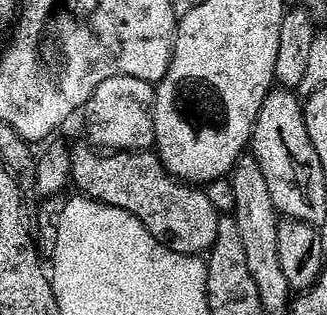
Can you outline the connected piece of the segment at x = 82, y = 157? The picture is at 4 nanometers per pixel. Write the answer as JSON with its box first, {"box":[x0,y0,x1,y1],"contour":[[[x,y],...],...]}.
{"box":[70,145,220,255],"contour":[[[93,145],[74,146],[70,151],[72,186],[79,195],[95,198],[116,208],[124,208],[156,240],[181,254],[205,255],[216,240],[216,224],[220,212],[212,208],[205,189],[170,177],[150,150],[115,150],[103,152]]]}

